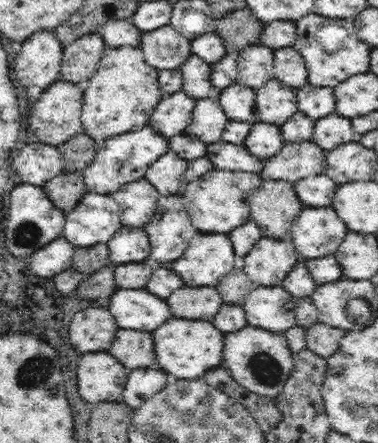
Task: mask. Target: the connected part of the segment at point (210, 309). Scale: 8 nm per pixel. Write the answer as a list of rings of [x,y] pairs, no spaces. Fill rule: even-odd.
[[[217,287],[180,288],[172,292],[168,304],[172,316],[176,318],[202,318],[212,322],[218,308],[222,306],[222,297]]]

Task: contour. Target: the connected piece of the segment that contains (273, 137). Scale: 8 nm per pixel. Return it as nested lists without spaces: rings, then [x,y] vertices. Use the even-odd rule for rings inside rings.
[[[258,121],[254,123],[244,146],[250,154],[264,160],[274,156],[283,147],[281,128]]]

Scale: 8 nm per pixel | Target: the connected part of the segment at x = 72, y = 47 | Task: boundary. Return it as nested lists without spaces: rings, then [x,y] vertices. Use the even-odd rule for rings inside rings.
[[[99,32],[82,35],[63,47],[60,80],[78,84],[90,80],[101,62],[105,42]]]

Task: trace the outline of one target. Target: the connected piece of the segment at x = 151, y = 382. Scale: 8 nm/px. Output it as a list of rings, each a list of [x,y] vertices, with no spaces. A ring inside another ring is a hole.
[[[138,368],[128,376],[121,400],[130,408],[138,408],[150,396],[160,392],[166,384],[166,372],[154,368]]]

